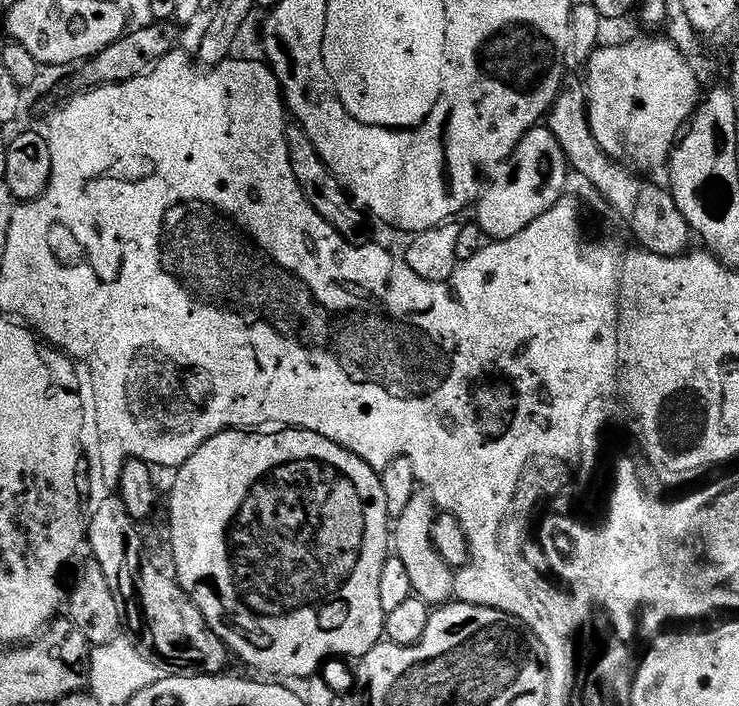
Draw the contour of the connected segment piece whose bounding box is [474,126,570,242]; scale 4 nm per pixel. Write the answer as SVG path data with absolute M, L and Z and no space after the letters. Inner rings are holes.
M537 126L522 138L522 142L512 151L510 167L501 180L496 180L481 191L479 200L474 205L476 220L489 241L509 240L530 222L542 218L565 195L570 177L570 165L563 153L558 139L547 126ZM512 168L512 169L511 169ZM492 184L492 185L491 185Z

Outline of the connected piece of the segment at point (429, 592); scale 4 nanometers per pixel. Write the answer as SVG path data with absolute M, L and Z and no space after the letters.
M416 494L412 501L402 511L400 517L394 520L394 554L406 565L406 571L410 573L410 582L412 591L417 597L420 597L429 606L443 606L453 599L453 588L457 577L454 575L454 569L446 563L435 548L432 531L438 515L438 509L432 503L432 497L427 494Z

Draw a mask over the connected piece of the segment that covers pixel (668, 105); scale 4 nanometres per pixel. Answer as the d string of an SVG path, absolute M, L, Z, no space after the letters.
M638 38L618 48L597 47L589 57L586 69L589 126L601 150L609 159L636 174L663 169L682 129L695 117L702 99L700 80L688 65L687 58L664 38Z

